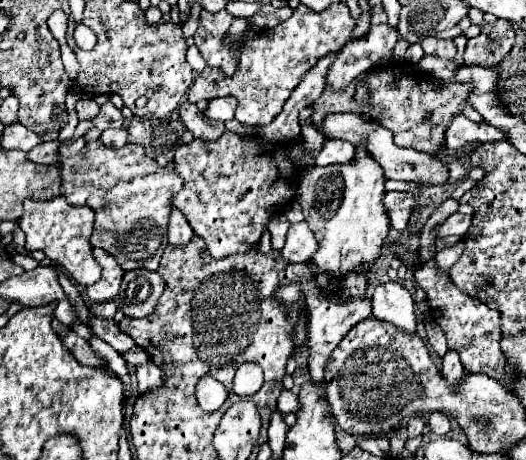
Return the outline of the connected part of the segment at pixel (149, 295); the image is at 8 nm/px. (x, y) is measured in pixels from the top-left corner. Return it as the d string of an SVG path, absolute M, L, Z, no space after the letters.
M147 269L127 271L121 283L119 309L123 311L123 315L133 319L149 317L155 311L163 289L165 281L159 277L159 273Z

